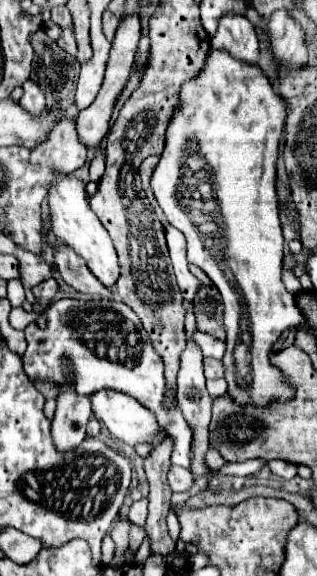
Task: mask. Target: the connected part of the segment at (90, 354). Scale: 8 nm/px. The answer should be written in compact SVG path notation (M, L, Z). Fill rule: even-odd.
M62 298L52 302L44 312L42 312L46 324L38 326L38 322L30 322L24 330L28 348L24 352L24 368L30 380L50 380L58 388L68 384L68 378L60 374L60 360L66 358L72 364L72 380L70 386L78 394L90 394L96 392L98 388L114 388L118 392L130 394L136 398L144 408L154 412L158 424L168 430L168 436L174 440L174 452L172 452L172 464L178 464L182 468L190 468L190 426L186 424L182 412L176 408L174 412L168 412L162 408L162 398L166 394L166 380L164 380L164 364L160 354L154 350L152 340L148 332L142 328L138 316L118 300L108 300L108 298L94 298L94 300L76 300L76 298Z

